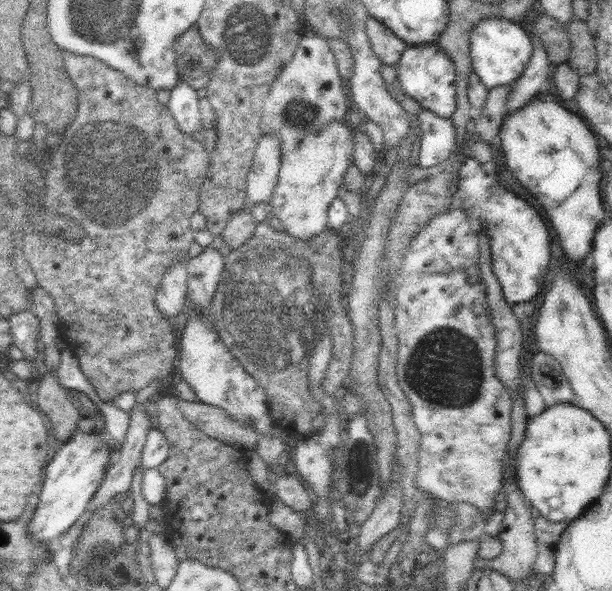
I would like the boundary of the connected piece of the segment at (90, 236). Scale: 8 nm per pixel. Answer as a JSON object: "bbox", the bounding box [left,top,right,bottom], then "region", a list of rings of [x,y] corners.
{"bbox":[23,51,210,401],"region":[[[72,51],[64,54],[65,70],[69,78],[73,80],[77,92],[79,92],[79,105],[77,115],[71,126],[65,129],[61,135],[61,145],[54,148],[52,160],[46,165],[44,175],[45,182],[45,208],[49,212],[57,212],[57,215],[65,215],[78,221],[84,229],[84,235],[79,243],[73,240],[65,240],[59,236],[53,237],[35,228],[29,231],[23,238],[23,253],[25,264],[35,274],[39,287],[42,287],[49,297],[53,298],[56,314],[58,317],[59,337],[61,337],[69,350],[77,356],[80,368],[87,376],[89,383],[100,397],[100,401],[112,401],[114,397],[133,391],[137,393],[145,389],[154,379],[162,379],[168,376],[173,369],[173,361],[177,359],[177,341],[173,334],[172,324],[158,311],[155,305],[155,296],[163,279],[166,269],[178,261],[186,259],[189,247],[194,242],[193,230],[191,229],[189,218],[199,212],[199,193],[205,179],[210,154],[205,150],[203,143],[199,143],[192,135],[185,135],[179,131],[173,114],[163,108],[158,102],[156,91],[147,86],[136,85],[130,81],[123,73],[117,71],[109,64],[89,55],[81,55]]]}

